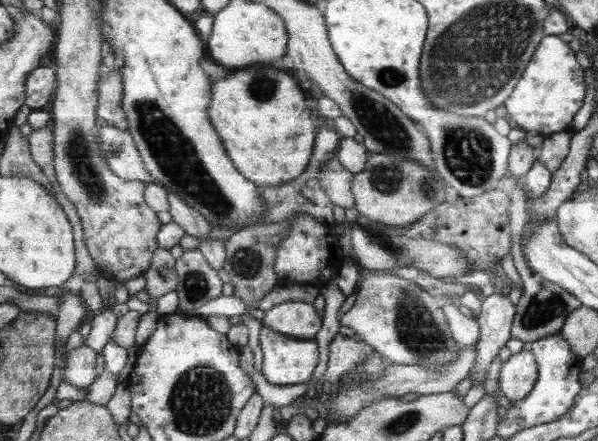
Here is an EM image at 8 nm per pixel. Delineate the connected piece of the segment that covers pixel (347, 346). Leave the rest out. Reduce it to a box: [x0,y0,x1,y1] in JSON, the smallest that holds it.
[321,333,373,382]

